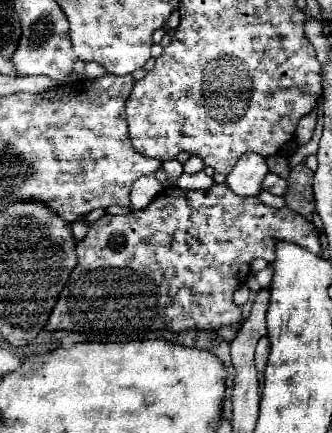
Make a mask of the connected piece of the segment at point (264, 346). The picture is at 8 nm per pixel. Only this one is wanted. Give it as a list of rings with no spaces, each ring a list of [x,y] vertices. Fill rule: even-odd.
[[[260,337],[258,345],[256,345],[256,369],[258,373],[264,373],[266,363],[268,363],[268,353],[270,353],[270,343],[268,337]]]

